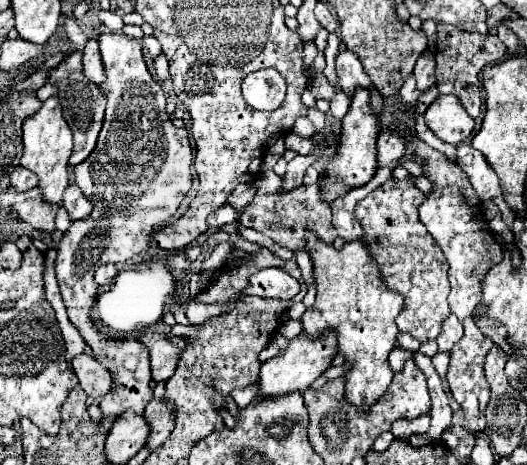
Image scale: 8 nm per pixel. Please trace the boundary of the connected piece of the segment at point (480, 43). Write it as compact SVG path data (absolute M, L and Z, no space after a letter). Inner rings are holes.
M438 25L438 41L436 41L436 87L440 95L456 95L460 103L466 107L466 113L476 119L480 115L480 71L484 65L492 65L506 55L504 43L488 33L470 33L454 25Z

